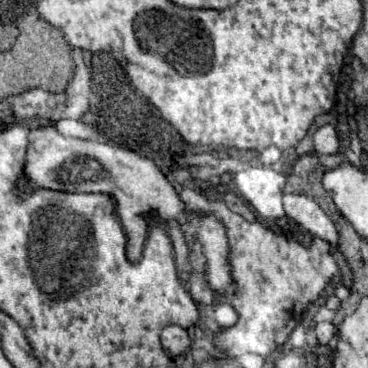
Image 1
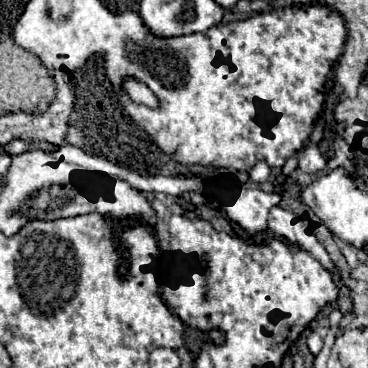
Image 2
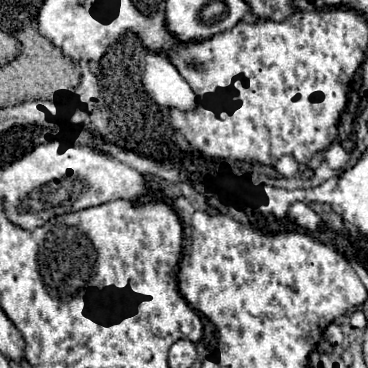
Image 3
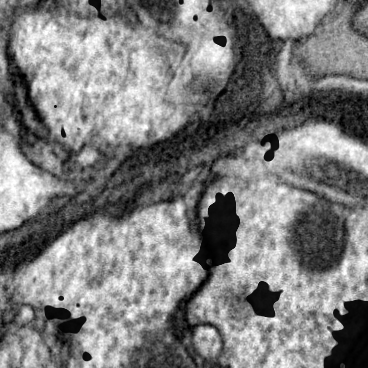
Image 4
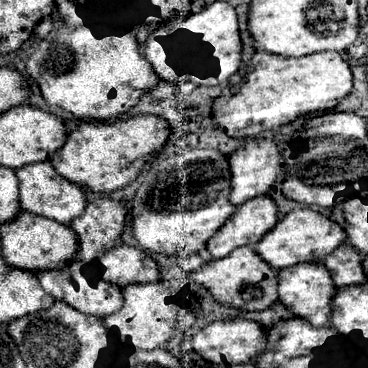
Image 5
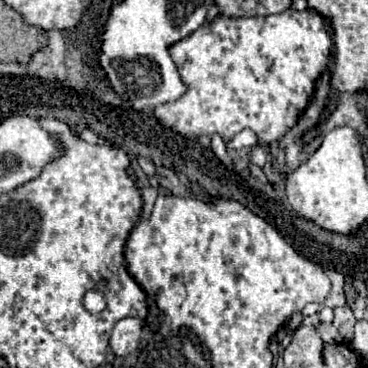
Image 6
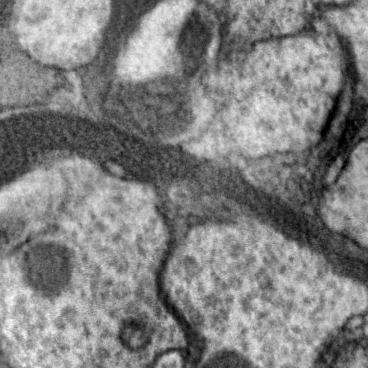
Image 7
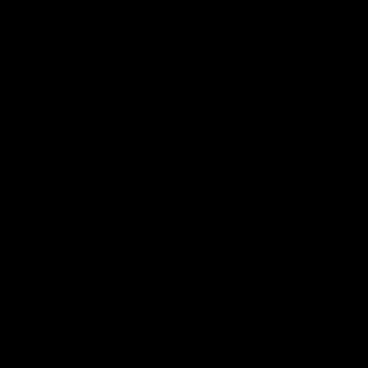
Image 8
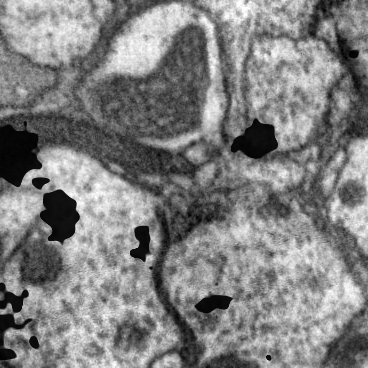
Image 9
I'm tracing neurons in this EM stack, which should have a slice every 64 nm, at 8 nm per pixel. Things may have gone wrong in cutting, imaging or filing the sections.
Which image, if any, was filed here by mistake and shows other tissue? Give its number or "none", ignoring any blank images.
5

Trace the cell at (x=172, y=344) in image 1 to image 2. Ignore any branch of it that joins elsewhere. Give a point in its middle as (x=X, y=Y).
(x=164, y=362)

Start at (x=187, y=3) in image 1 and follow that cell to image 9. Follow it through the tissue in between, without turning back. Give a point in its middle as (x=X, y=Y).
(x=162, y=84)

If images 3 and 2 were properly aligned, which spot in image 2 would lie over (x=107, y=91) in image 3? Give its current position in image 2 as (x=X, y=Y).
(x=80, y=101)

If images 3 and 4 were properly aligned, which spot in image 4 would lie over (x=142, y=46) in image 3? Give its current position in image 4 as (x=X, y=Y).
(x=227, y=28)

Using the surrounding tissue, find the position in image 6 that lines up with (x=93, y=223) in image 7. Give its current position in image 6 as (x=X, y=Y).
(x=62, y=185)

